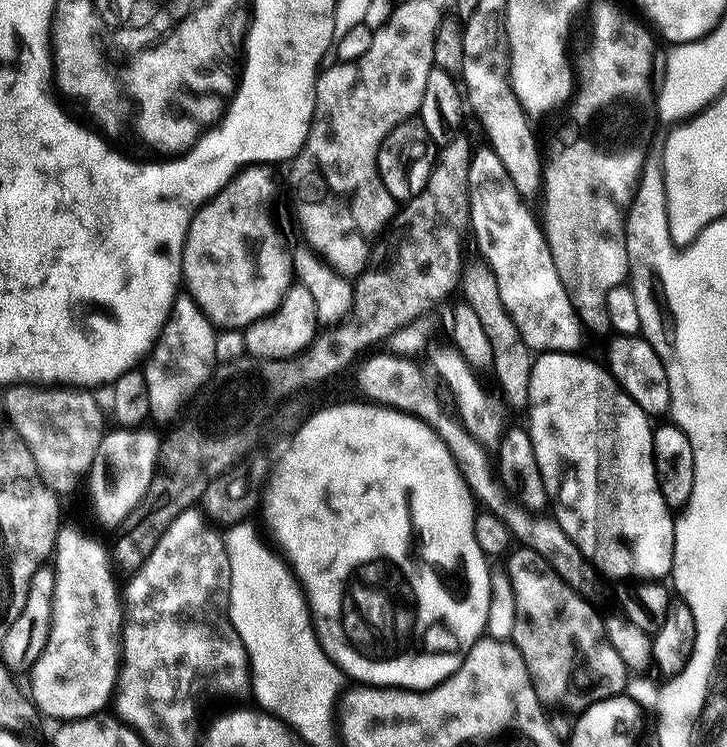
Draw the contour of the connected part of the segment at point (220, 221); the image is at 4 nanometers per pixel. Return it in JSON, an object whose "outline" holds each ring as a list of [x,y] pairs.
{"outline":[[[263,164],[241,168],[231,184],[196,211],[184,239],[182,280],[186,292],[217,329],[243,330],[270,315],[293,283],[289,249],[284,249],[268,209],[272,171]]]}

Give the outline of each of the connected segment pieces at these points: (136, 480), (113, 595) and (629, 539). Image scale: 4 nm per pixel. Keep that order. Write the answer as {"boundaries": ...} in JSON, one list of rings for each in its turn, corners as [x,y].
{"boundaries":[[[[148,426],[134,428],[113,427],[104,432],[101,444],[104,445],[104,464],[111,468],[114,484],[108,484],[109,480],[100,480],[100,488],[96,488],[94,496],[100,496],[100,504],[104,504],[104,517],[99,523],[104,526],[111,524],[123,525],[131,517],[132,512],[139,507],[147,488],[151,484],[160,459],[161,437],[155,436]]],[[[61,527],[56,533],[56,546],[54,549],[54,569],[56,571],[56,581],[54,582],[54,596],[52,608],[52,626],[49,631],[47,644],[38,659],[30,668],[32,673],[32,694],[30,693],[31,701],[35,709],[43,716],[56,718],[58,722],[67,722],[77,720],[78,718],[88,717],[101,713],[107,702],[111,701],[115,693],[116,682],[119,679],[119,665],[122,660],[122,629],[124,626],[124,618],[126,615],[125,609],[122,607],[122,588],[118,583],[116,585],[116,576],[112,573],[114,569],[113,557],[110,555],[109,549],[104,549],[104,544],[100,540],[95,540],[92,536],[87,536],[80,528]]],[[[568,350],[541,352],[533,359],[526,428],[532,437],[533,448],[553,452],[568,467],[556,496],[554,492],[555,520],[597,573],[605,572],[624,582],[639,568],[660,568],[666,564],[665,553],[664,556],[660,553],[658,545],[640,540],[640,536],[659,534],[656,516],[666,512],[663,491],[658,490],[656,462],[649,458],[652,455],[652,438],[648,428],[650,417],[637,411],[636,421],[628,420],[634,413],[632,399],[625,394],[611,371],[607,367],[599,368],[592,360],[583,360],[571,354]]]]}

